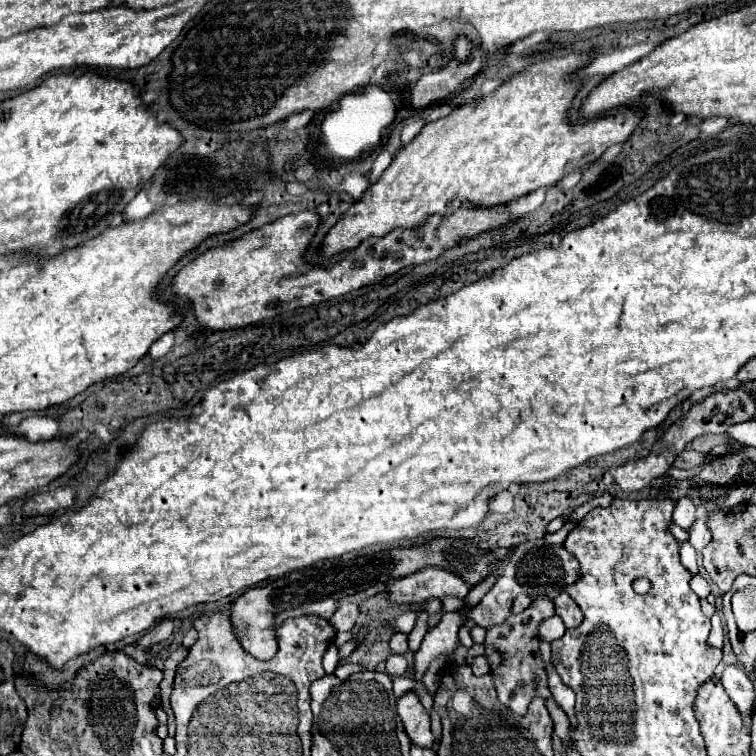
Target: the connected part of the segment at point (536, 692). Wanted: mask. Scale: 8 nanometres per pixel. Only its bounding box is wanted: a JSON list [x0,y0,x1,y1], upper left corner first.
[485,594,555,714]

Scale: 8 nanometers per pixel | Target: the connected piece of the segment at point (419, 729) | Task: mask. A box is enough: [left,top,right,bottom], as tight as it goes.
[397,692,435,748]

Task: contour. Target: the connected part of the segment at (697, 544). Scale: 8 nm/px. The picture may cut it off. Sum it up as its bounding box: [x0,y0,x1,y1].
[689,518,711,552]

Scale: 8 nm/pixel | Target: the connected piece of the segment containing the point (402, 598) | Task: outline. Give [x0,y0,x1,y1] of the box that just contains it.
[387,566,469,606]

